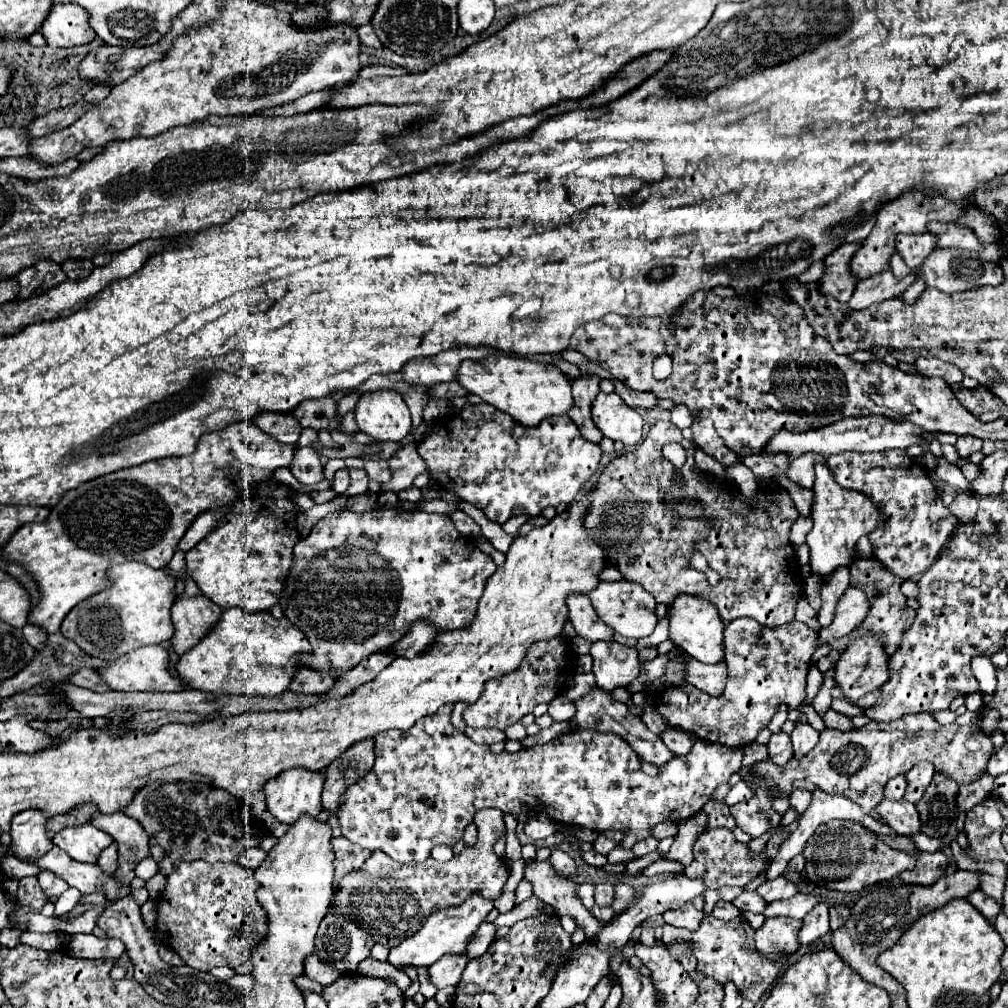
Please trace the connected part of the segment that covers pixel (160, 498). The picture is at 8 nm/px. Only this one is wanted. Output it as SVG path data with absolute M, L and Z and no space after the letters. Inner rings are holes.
M242 423L204 433L196 451L184 457L168 457L96 477L70 489L50 509L48 521L20 527L2 547L2 559L18 563L34 579L40 601L32 605L28 623L46 633L60 631L64 617L84 599L108 587L106 569L112 563L136 559L154 569L170 563L178 543L196 515L220 507L238 497L236 477L242 467L260 471L260 479L272 475L274 467L288 467L294 445L284 445L248 425L248 445Z

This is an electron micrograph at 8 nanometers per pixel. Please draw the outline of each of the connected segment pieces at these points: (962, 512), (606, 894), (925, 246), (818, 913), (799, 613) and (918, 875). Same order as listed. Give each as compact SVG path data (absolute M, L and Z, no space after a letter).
M958 497L952 501L950 505L950 511L962 521L962 523L974 523L974 517L976 517L976 509L978 509L978 499L972 499L972 497Z
M598 883L596 885L596 893L594 893L596 905L600 905L600 907L610 905L612 899L614 899L614 885L610 885L610 883Z
M902 235L896 239L896 249L910 269L918 269L922 261L934 251L934 237Z
M820 903L808 913L808 917L802 919L802 929L798 933L798 941L800 941L800 945L810 945L810 943L822 939L828 931L830 931L828 907L824 903Z
M802 595L802 597L800 597L800 601L798 601L798 605L796 605L796 615L794 615L794 619L796 619L796 621L806 623L806 625L808 625L810 629L814 629L814 631L818 631L818 629L820 629L818 619L816 619L816 611L810 607L810 603L808 603L806 595Z
M918 851L916 853L916 867L912 871L906 869L900 875L900 879L902 879L902 883L932 885L946 873L946 867L948 867L948 857L944 855L944 851L936 851L936 853Z

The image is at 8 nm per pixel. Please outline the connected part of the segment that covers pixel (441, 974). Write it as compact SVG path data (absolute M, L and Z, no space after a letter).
M464 953L460 957L442 957L440 961L436 961L434 965L428 967L430 981L438 989L444 989L448 985L458 985L460 975L462 975L468 961L470 961L470 957Z

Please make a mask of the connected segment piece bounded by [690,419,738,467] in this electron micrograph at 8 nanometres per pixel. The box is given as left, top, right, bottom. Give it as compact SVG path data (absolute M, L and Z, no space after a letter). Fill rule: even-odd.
M708 419L694 421L690 429L692 429L692 433L694 433L696 445L700 445L708 455L712 455L712 457L714 457L716 461L720 461L724 467L738 461L738 455L732 453L732 451L724 445L724 441L720 441L718 431L714 429L712 421L708 421Z

